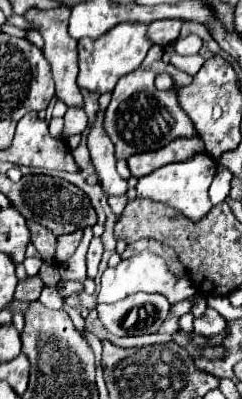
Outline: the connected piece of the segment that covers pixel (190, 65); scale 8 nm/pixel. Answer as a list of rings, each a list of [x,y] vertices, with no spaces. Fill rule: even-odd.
[[[167,45],[165,51],[169,54],[170,63],[177,65],[181,71],[185,71],[185,73],[189,73],[189,75],[195,75],[195,73],[201,69],[201,65],[205,63],[199,55],[191,55],[191,57],[177,55],[177,53],[171,49],[171,45]]]

